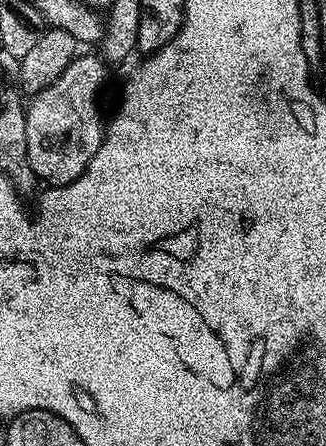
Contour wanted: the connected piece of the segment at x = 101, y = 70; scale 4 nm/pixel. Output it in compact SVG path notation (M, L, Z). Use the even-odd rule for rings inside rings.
M76 55L69 65L39 93L30 98L31 106L26 106L27 114L27 146L29 147L29 163L33 167L36 178L48 186L68 185L73 183L87 170L87 164L97 155L105 136L104 118L99 118L99 88L109 72L102 56L83 57Z

